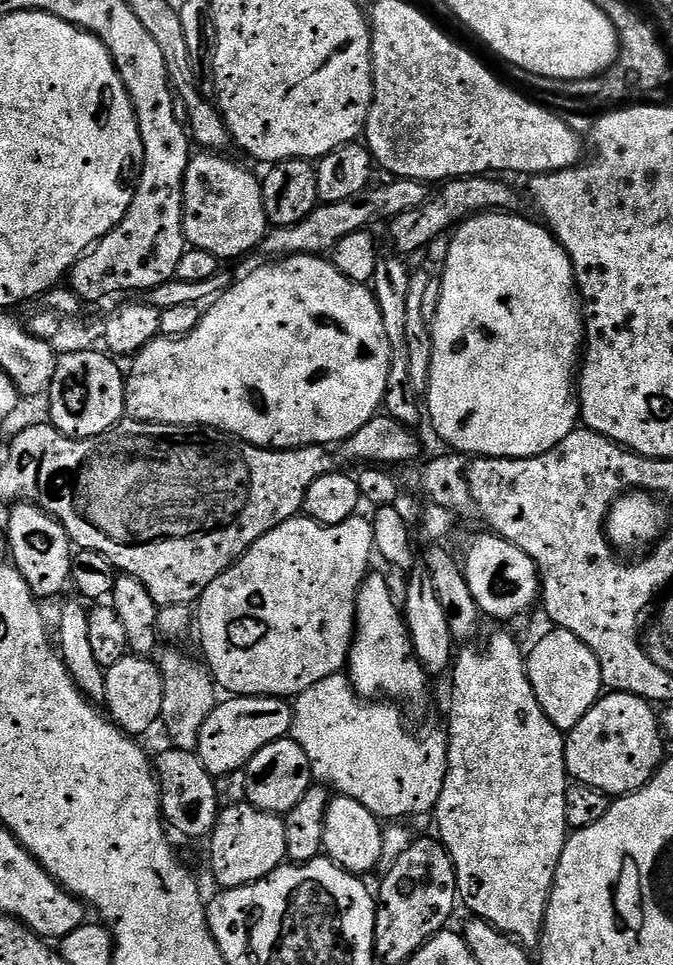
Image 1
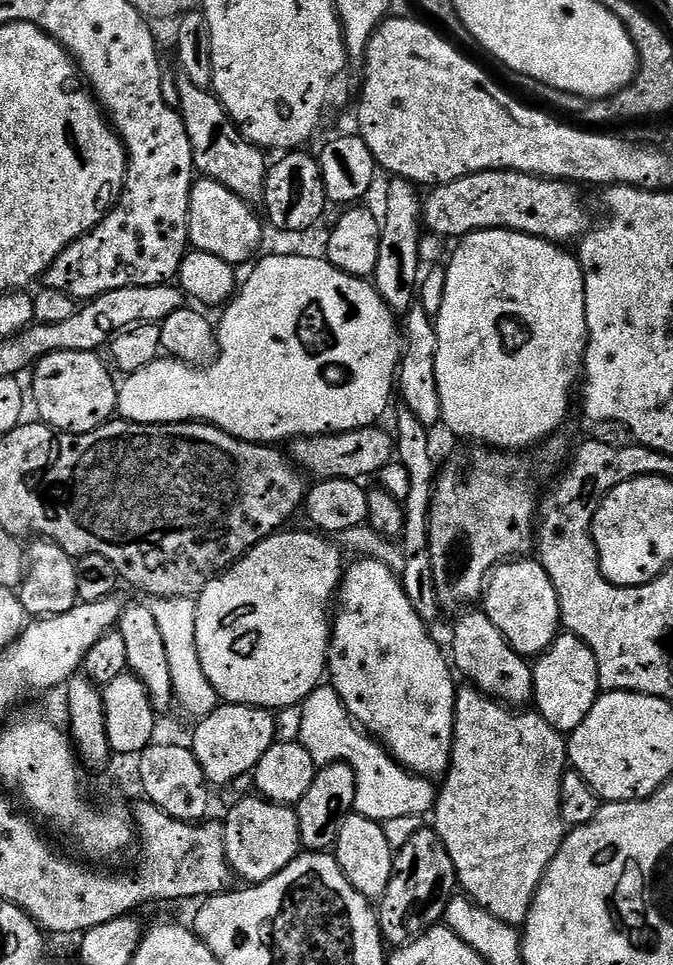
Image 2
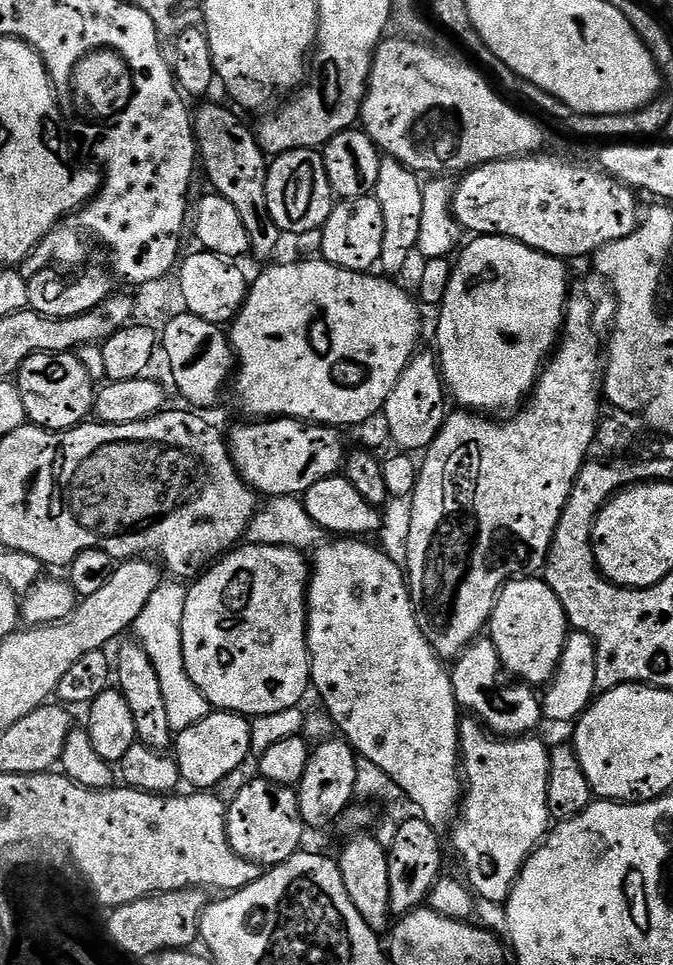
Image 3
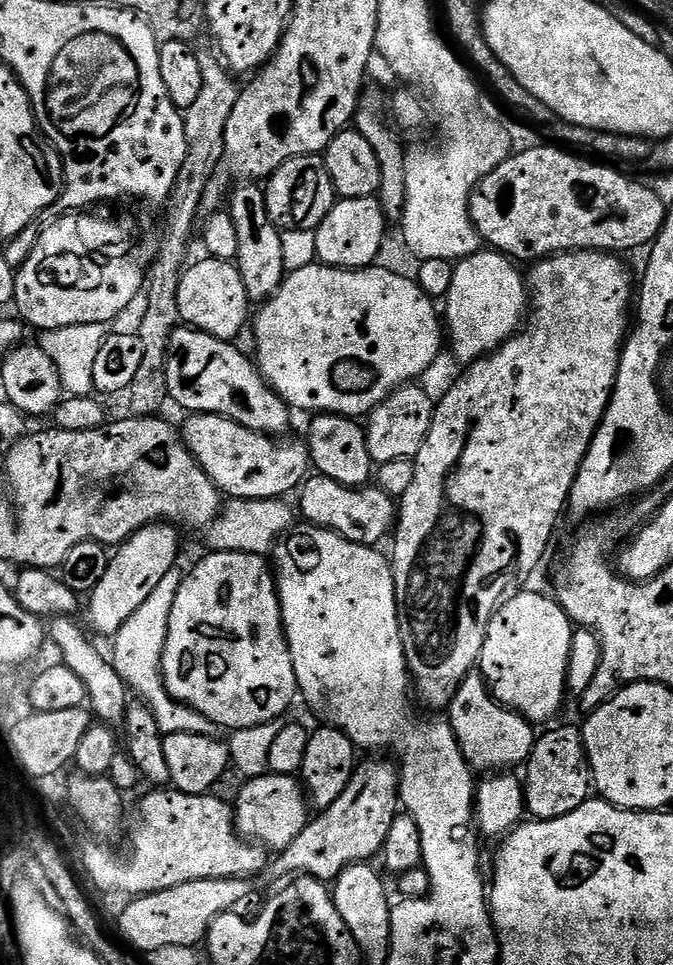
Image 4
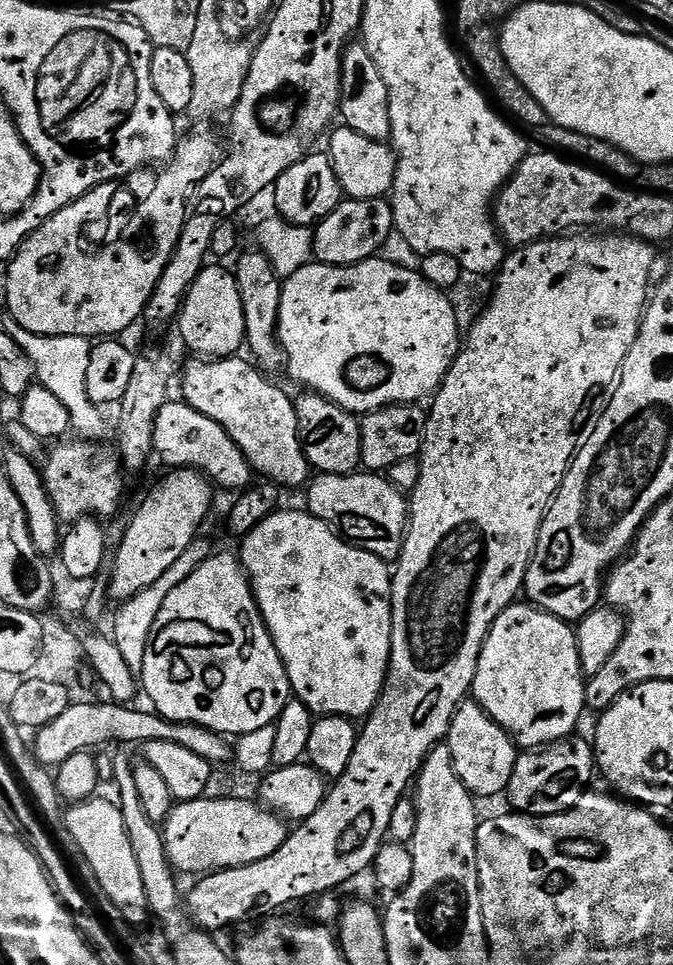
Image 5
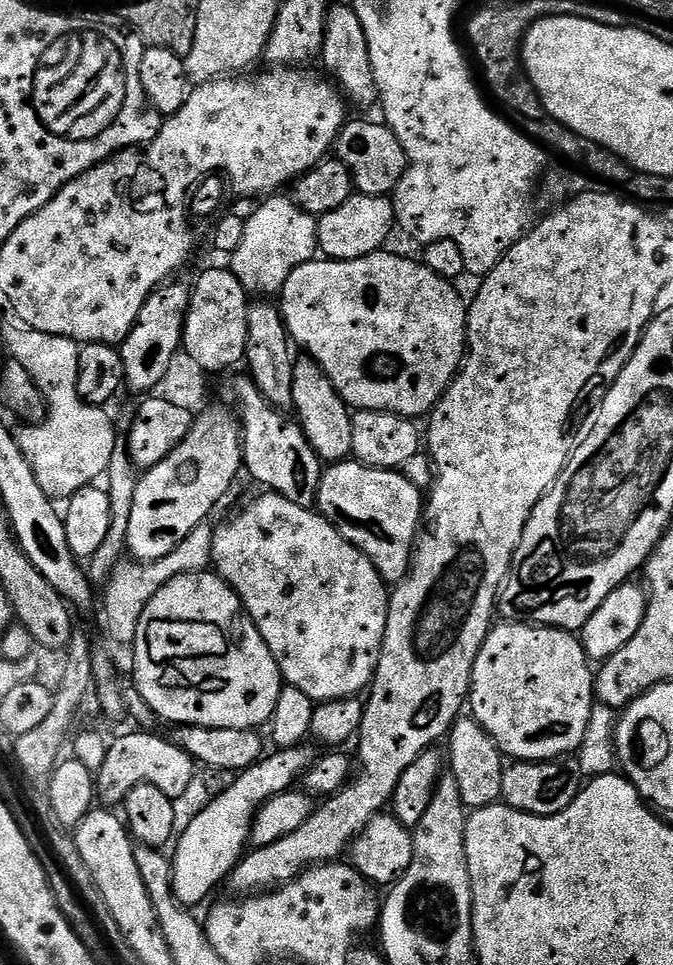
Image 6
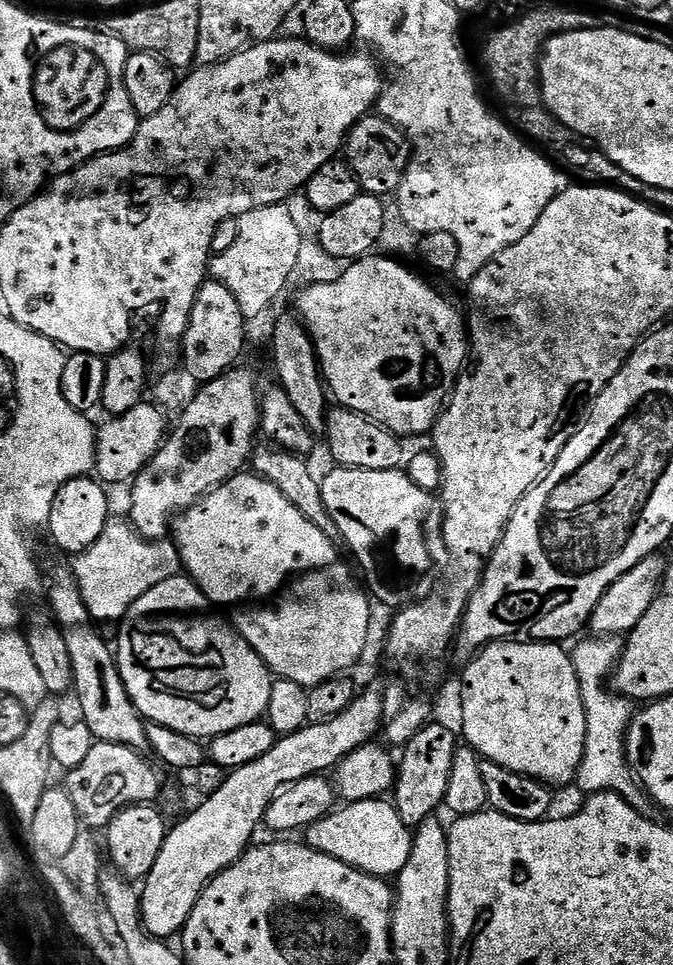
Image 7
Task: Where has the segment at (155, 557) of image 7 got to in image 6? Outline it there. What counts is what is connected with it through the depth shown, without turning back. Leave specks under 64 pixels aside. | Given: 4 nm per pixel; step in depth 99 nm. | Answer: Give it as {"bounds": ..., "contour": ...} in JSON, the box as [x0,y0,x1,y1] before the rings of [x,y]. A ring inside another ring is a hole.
{"bounds":[104,526,212,646],"contour":[[[201,526],[189,534],[166,558],[160,558],[150,564],[143,562],[121,562],[112,571],[104,593],[104,624],[108,627],[108,632],[124,646],[131,645],[133,638],[136,637],[138,628],[138,618],[142,618],[142,610],[174,578],[182,574],[191,572],[202,572],[209,567],[212,561],[212,532],[207,527]]]}

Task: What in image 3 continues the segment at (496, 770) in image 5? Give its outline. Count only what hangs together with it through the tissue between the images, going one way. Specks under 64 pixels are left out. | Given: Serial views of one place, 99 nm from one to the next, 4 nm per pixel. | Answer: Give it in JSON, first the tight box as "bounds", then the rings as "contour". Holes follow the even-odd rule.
{"bounds":[450,638,542,738],"contour":[[[477,638],[455,657],[450,675],[457,705],[479,720],[489,732],[501,738],[515,738],[535,733],[542,721],[542,700],[535,687],[512,682],[509,688],[500,683],[506,680],[500,666],[498,650],[491,638]],[[537,692],[537,696],[536,696]],[[468,711],[468,712],[467,712]]]}

